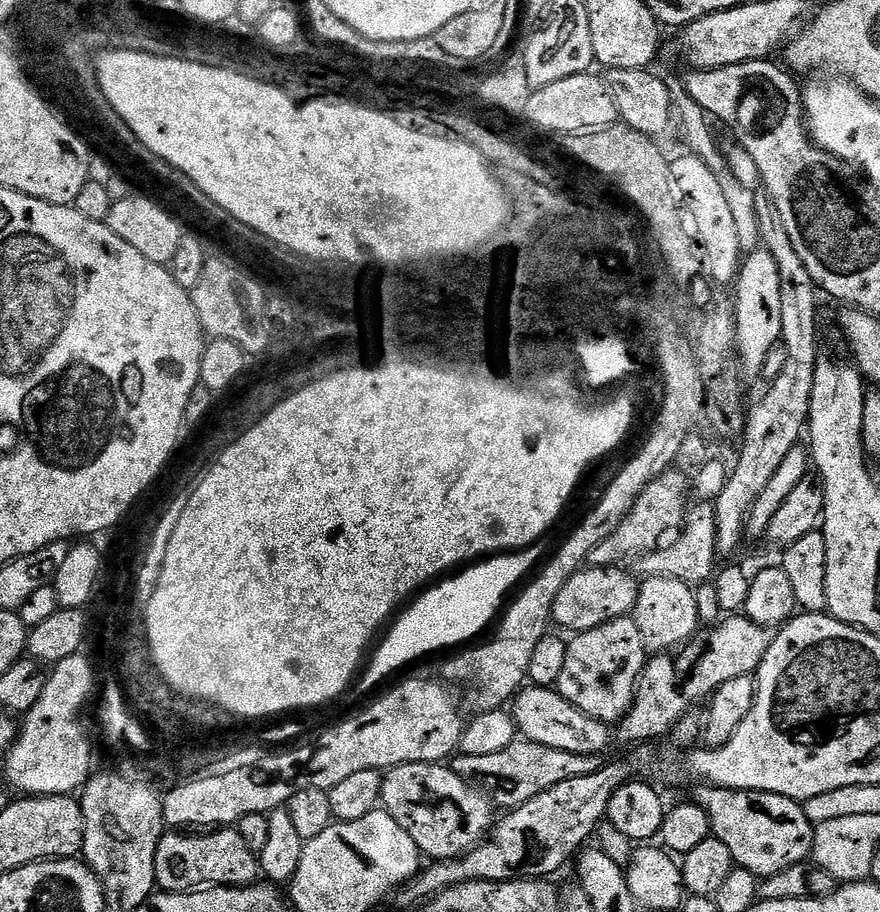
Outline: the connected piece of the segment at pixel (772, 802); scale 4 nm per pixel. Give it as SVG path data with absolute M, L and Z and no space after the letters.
M709 787L707 791L706 811L708 821L712 823L711 835L720 840L726 850L730 850L733 861L739 867L750 870L758 878L767 878L795 864L803 864L812 856L816 829L811 818L805 814L801 801L791 800L773 792L740 792L738 789L717 787Z

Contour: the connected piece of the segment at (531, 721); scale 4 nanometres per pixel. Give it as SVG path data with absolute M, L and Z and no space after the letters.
M528 686L515 697L515 704L514 719L519 735L525 741L553 748L555 752L570 752L573 756L589 758L595 757L595 752L602 752L608 746L609 725L575 708L559 691Z

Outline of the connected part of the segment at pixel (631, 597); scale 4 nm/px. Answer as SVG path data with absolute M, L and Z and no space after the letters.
M585 566L572 573L570 582L566 582L562 590L558 590L558 598L554 598L552 607L552 620L564 628L569 628L569 633L572 634L594 630L607 620L628 616L636 607L639 593L637 581L632 581L622 569Z

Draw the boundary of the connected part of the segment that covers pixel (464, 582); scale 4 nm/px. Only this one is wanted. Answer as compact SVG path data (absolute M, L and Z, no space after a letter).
M536 550L476 552L476 556L452 560L448 568L432 572L432 576L420 580L416 588L404 592L404 596L388 608L388 621L395 622L391 625L392 633L379 641L380 649L378 644L372 665L370 660L363 669L358 680L361 690L372 692L382 689L382 682L388 680L388 676L396 676L396 672L400 672L400 668L405 668L411 660L429 660L436 652L449 652L463 644L484 640L484 636L492 632L496 620L500 620L502 605L509 599L508 591L541 563L539 554L532 551Z

